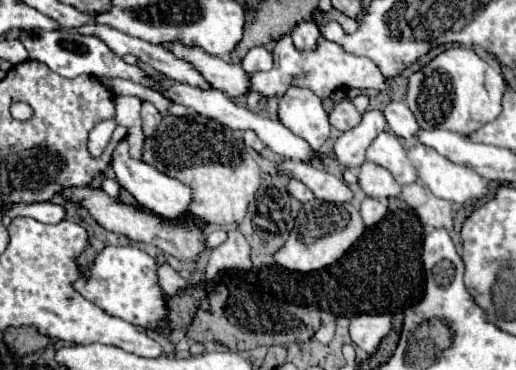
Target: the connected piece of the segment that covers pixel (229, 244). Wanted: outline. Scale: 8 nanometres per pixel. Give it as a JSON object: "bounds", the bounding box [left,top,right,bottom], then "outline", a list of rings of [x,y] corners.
{"bounds":[207,228,251,284],"outline":[[[231,228],[227,230],[227,240],[211,252],[207,264],[207,284],[215,282],[219,278],[219,272],[223,270],[249,270],[249,268],[251,268],[249,244],[239,230]]]}

